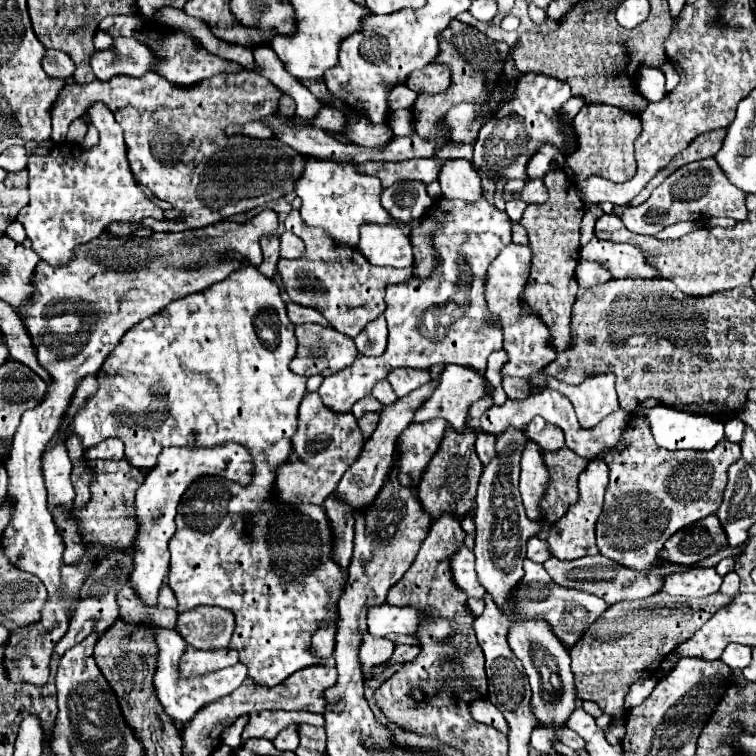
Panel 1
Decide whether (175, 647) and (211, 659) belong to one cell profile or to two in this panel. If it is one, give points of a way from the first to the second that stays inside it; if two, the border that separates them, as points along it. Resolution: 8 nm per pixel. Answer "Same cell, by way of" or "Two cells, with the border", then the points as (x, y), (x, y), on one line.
Two cells, with the border (189, 645), (185, 656), (179, 663), (179, 673), (182, 679), (207, 675), (222, 668), (233, 666), (239, 661)

